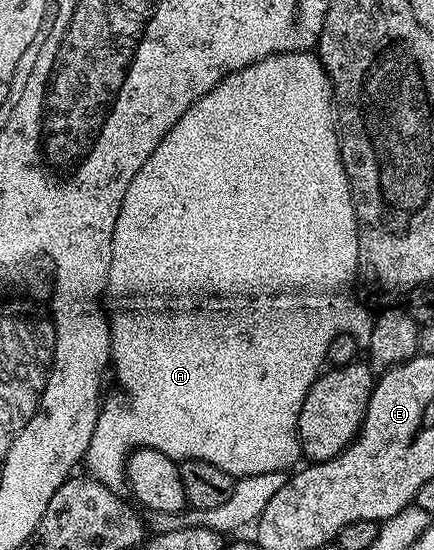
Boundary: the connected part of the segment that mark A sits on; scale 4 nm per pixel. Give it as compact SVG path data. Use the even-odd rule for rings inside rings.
M312 51L280 52L231 73L211 91L203 94L203 98L196 100L183 114L183 118L171 126L163 142L155 146L155 154L151 154L151 158L143 162L139 174L131 178L131 186L127 186L127 194L123 194L123 206L115 222L115 233L117 268L149 268L149 264L157 264L157 268L161 268L161 264L201 264L201 268L209 268L209 272L213 272L213 284L245 284L245 288L241 288L241 292L229 292L229 296L193 296L193 300L177 296L173 288L169 288L169 300L165 300L165 296L153 296L153 300L137 300L137 296L113 296L113 308L117 308L117 316L107 316L111 372L117 375L125 397L113 396L110 400L108 397L103 404L104 411L125 412L125 436L133 440L132 447L137 450L158 452L178 462L209 462L234 478L272 472L288 473L296 469L297 459L300 461L303 456L301 439L297 436L299 414L325 364L327 346L331 346L336 336L343 335L350 336L358 345L368 345L374 322L371 312L369 316L368 310L358 304L353 296L345 300L345 296L341 296L341 288L337 288L337 284L345 284L345 280L358 279L359 238L353 195L341 161L333 87L321 59ZM249 284L269 284L269 288L285 288L285 292L277 292L277 296L269 300L269 292L265 292L265 288L257 292L257 288L249 288ZM305 284L309 284L309 288L313 288L313 284L321 284L325 292L321 292L321 296L317 296L317 292L293 292L293 288L305 288ZM289 300L305 300L305 304L289 304ZM237 360L241 364L281 364L289 360L289 368L244 368L237 364Z

